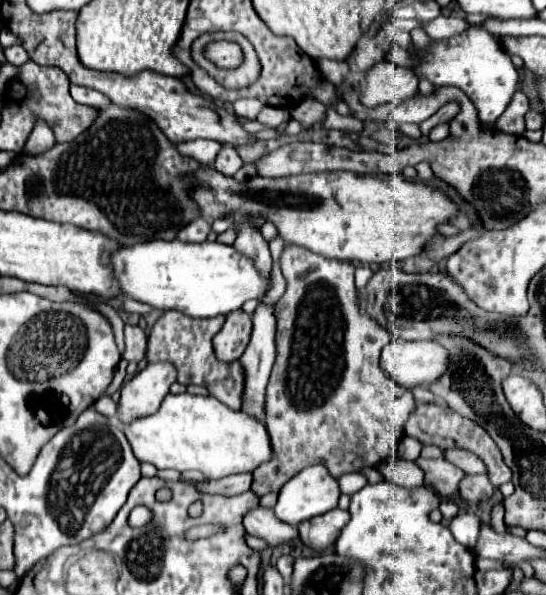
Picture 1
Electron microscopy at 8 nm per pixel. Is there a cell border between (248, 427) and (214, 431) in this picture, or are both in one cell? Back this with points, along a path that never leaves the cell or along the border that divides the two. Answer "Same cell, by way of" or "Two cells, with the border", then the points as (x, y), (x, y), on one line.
Same cell, by way of (231, 427)

